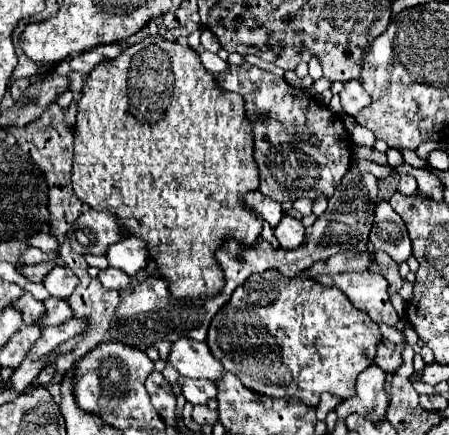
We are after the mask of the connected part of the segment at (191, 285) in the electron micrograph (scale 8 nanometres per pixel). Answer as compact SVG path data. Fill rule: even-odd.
M146 37L144 43L136 43L134 47L122 51L114 61L100 63L96 69L90 71L88 81L84 83L82 97L78 101L78 117L74 127L74 165L72 165L72 187L76 197L90 205L96 211L110 211L118 217L118 225L122 227L124 237L138 237L148 247L148 257L156 263L158 275L168 283L168 291L174 299L196 299L196 297L214 297L220 293L224 285L224 273L220 263L216 261L216 251L230 239L236 237L244 247L256 243L262 231L264 219L252 209L244 207L244 193L258 189L258 171L256 163L252 161L252 125L244 117L244 101L236 93L220 93L216 89L216 81L210 75L194 49L188 45L170 43L162 37Z

